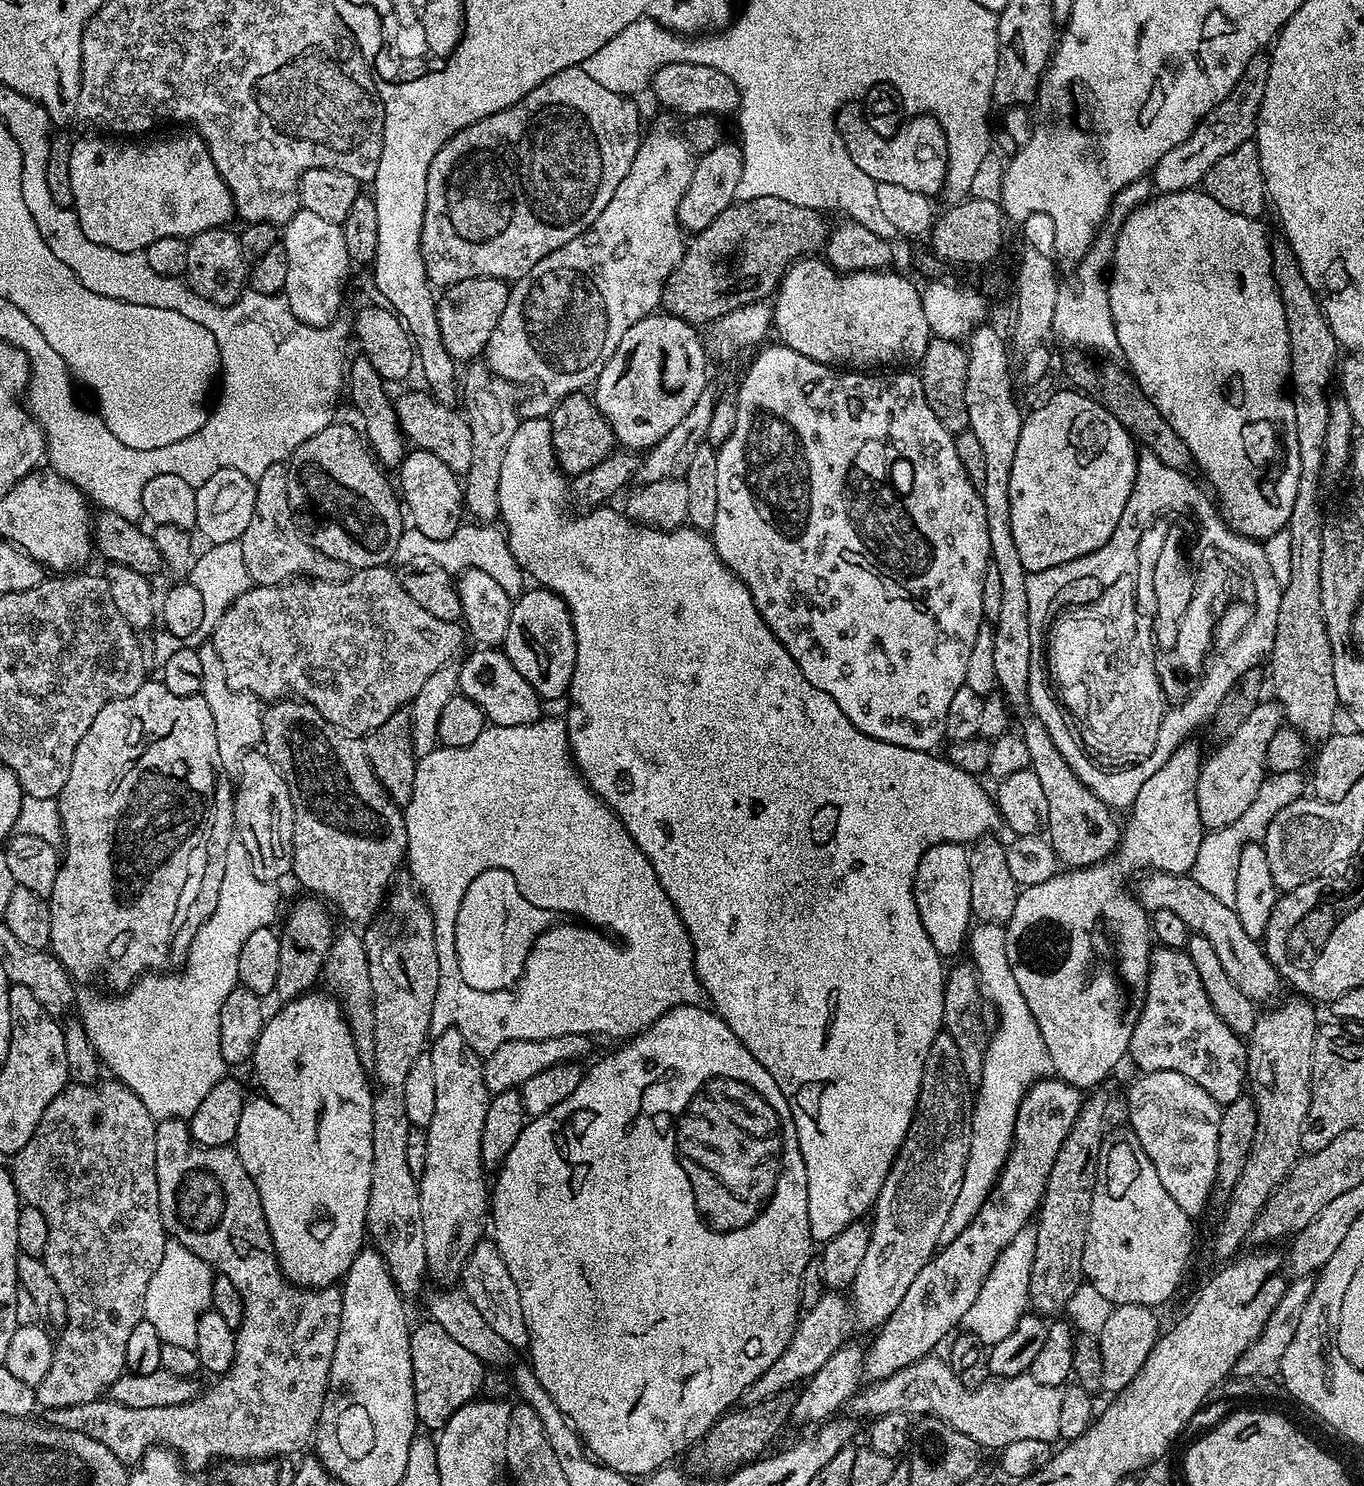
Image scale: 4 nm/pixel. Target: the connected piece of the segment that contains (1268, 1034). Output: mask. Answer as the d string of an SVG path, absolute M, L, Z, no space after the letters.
M1295 999L1264 1010L1269 1012L1261 1011L1252 1032L1246 1036L1247 1083L1250 1095L1256 1101L1258 1130L1254 1130L1254 1142L1246 1166L1242 1166L1242 1175L1238 1182L1234 1182L1234 1190L1227 1200L1223 1201L1224 1213L1212 1236L1212 1252L1220 1262L1231 1261L1245 1247L1244 1239L1247 1241L1251 1237L1258 1214L1302 1155L1300 1143L1312 1097L1312 1055L1316 1049L1318 1019L1312 1009L1315 1008L1313 1001Z

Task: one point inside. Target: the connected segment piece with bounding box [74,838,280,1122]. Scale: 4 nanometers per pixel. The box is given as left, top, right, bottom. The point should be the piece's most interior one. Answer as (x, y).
(159, 1038)

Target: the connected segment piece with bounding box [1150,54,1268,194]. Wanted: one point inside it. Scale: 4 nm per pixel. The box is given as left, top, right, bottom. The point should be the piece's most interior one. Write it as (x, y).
(1232, 123)

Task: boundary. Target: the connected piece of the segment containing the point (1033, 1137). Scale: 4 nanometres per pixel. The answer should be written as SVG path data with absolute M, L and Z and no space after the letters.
M1059 1078L1039 1080L1028 1089L1028 1093L1024 1095L1018 1106L1012 1149L1008 1151L1004 1169L1000 1172L1000 1178L996 1181L991 1196L984 1201L978 1214L973 1216L971 1222L962 1230L962 1234L947 1241L932 1257L932 1260L926 1262L926 1266L922 1266L922 1270L918 1270L918 1278L914 1278L914 1282L910 1282L910 1290L906 1290L906 1298L902 1298L902 1302L898 1302L898 1310L894 1310L894 1314L890 1314L887 1322L880 1325L878 1331L873 1335L877 1336L873 1338L872 1345L867 1345L864 1354L863 1375L869 1381L875 1382L890 1378L890 1374L898 1374L898 1370L918 1362L924 1356L933 1355L937 1351L936 1347L944 1339L947 1341L953 1335L952 1328L959 1329L963 1325L966 1310L970 1310L970 1306L974 1306L974 1298L978 1298L978 1290L982 1290L982 1282L986 1282L1001 1250L1022 1229L1029 1227L1030 1221L1039 1212L1051 1168L1054 1166L1063 1140L1069 1134L1070 1128L1074 1126L1075 1119L1078 1118L1081 1101L1081 1089L1070 1086L1065 1080Z

